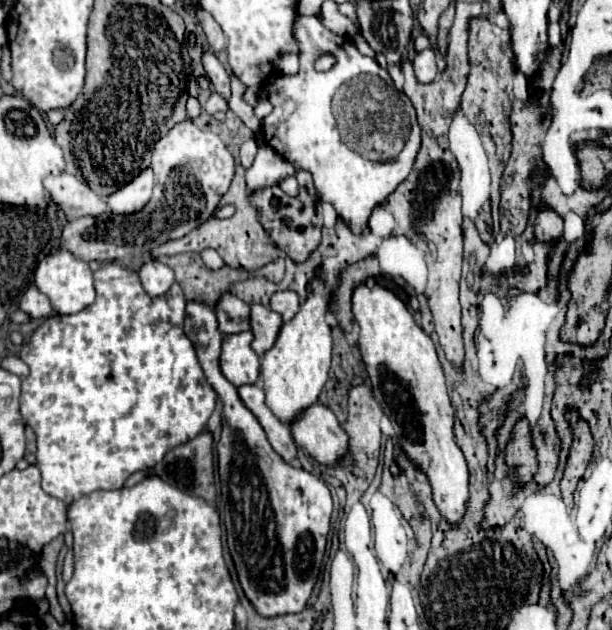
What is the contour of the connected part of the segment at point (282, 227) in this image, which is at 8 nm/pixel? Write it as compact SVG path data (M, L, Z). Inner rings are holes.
M279 186L275 188L263 188L255 190L251 198L253 206L261 214L261 224L263 228L271 234L275 244L293 260L293 262L303 262L311 252L319 246L321 240L321 228L323 228L323 214L321 214L321 200L313 198L307 194L305 188L301 188L301 194L297 198L287 196Z

